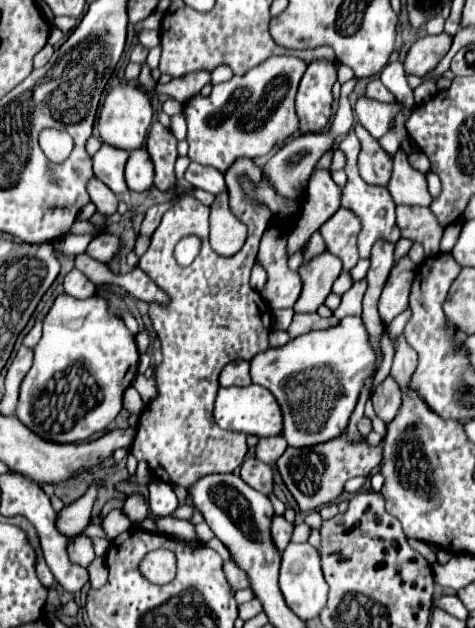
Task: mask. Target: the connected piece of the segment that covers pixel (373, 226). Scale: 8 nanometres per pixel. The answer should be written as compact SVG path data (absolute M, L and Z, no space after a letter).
M349 132L345 136L345 140L339 144L341 152L345 154L347 158L347 164L345 164L345 172L347 172L347 184L341 192L341 206L345 208L351 208L359 218L361 218L361 224L363 224L363 230L359 234L359 256L361 258L369 258L369 252L373 248L373 244L379 240L379 238L387 238L389 242L397 242L401 238L401 232L395 224L395 204L393 204L393 198L389 196L389 190L387 188L381 188L381 186L371 186L367 184L361 176L359 176L359 170L357 170L357 154L361 150L359 146L359 140L353 132Z

